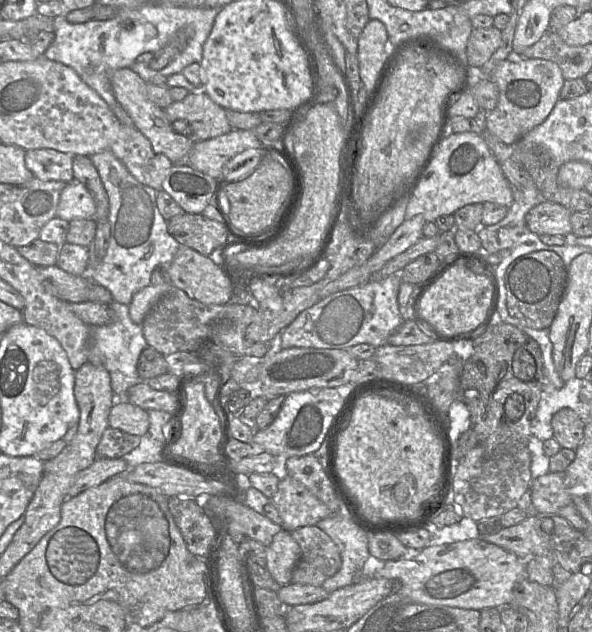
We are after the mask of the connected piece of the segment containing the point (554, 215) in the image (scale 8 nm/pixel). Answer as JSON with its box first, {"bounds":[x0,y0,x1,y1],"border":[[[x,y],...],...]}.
{"bounds":[525,200,571,236],"border":[[[543,200],[526,214],[525,221],[530,231],[538,236],[567,236],[571,234],[571,214],[560,204]]]}

